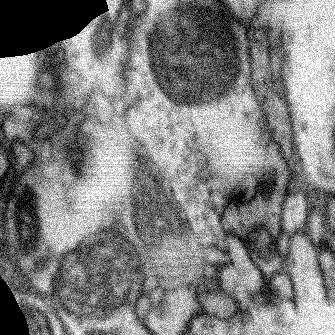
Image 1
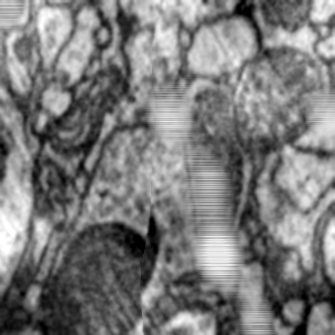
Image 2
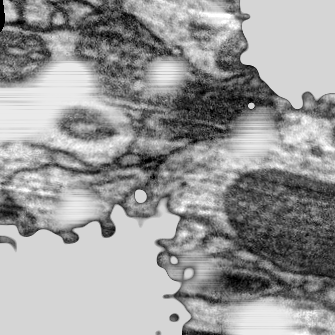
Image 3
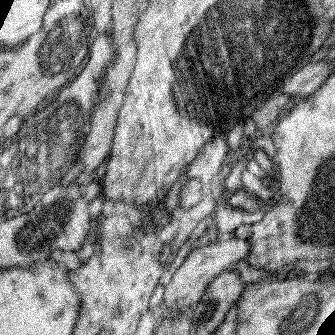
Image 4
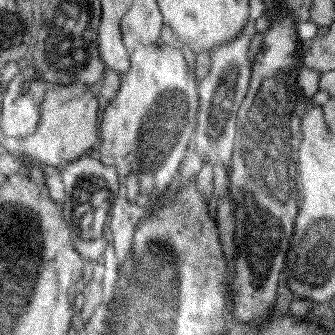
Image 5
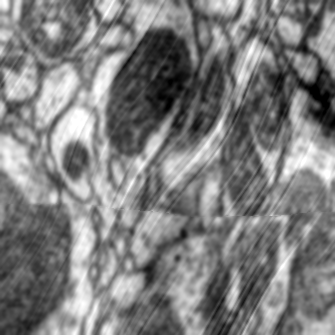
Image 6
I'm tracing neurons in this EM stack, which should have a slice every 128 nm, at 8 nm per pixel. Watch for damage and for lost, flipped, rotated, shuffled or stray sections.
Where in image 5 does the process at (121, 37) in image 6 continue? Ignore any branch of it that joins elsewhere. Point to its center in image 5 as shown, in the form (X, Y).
(111, 84)

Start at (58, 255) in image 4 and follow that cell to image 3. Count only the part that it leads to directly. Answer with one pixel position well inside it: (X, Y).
(69, 162)

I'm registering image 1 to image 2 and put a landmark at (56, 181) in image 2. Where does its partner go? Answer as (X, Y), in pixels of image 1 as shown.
(273, 137)

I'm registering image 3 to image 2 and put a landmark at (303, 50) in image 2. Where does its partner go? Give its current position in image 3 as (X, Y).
(91, 37)

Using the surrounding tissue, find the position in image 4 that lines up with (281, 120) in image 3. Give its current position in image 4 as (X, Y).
(138, 24)

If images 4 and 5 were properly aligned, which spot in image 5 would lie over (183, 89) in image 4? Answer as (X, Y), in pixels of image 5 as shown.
(169, 261)

